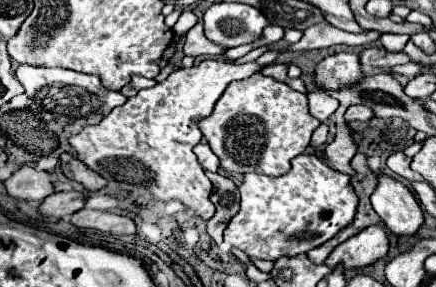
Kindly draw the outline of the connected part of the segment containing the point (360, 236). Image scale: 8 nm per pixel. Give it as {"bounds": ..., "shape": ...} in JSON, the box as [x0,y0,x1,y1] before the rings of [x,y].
{"bounds":[326,224,388,268],"shape":[[[374,224],[364,228],[356,236],[348,238],[340,246],[336,246],[332,254],[326,258],[326,264],[330,264],[332,268],[338,264],[344,264],[344,268],[362,268],[384,258],[386,252],[388,252],[386,228],[382,224]]]}

